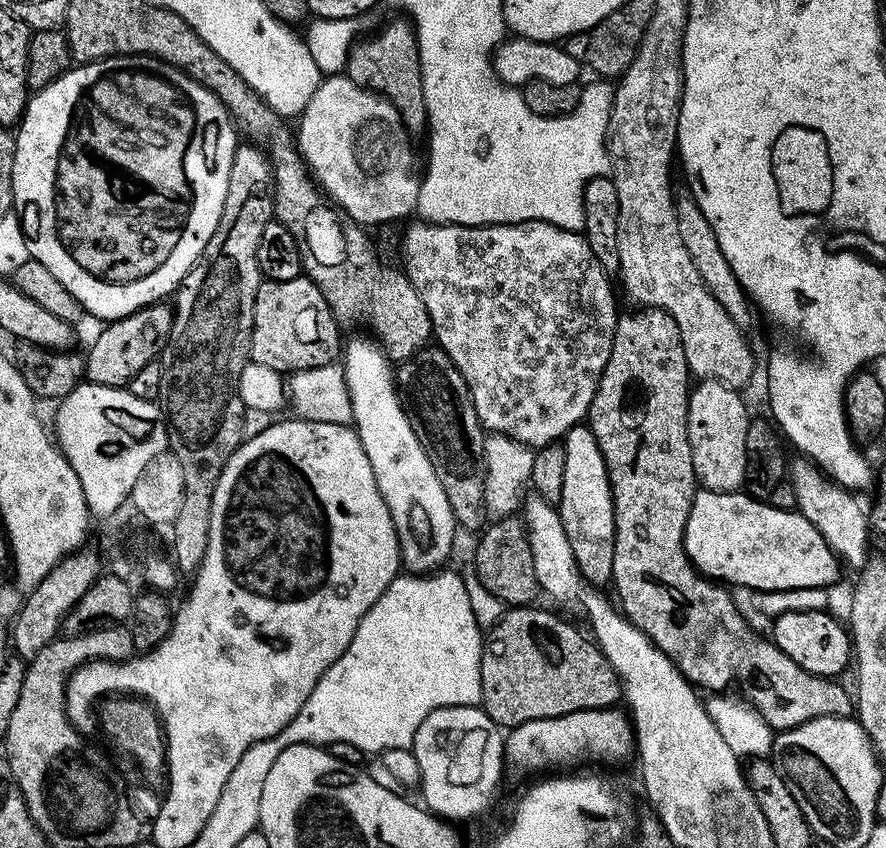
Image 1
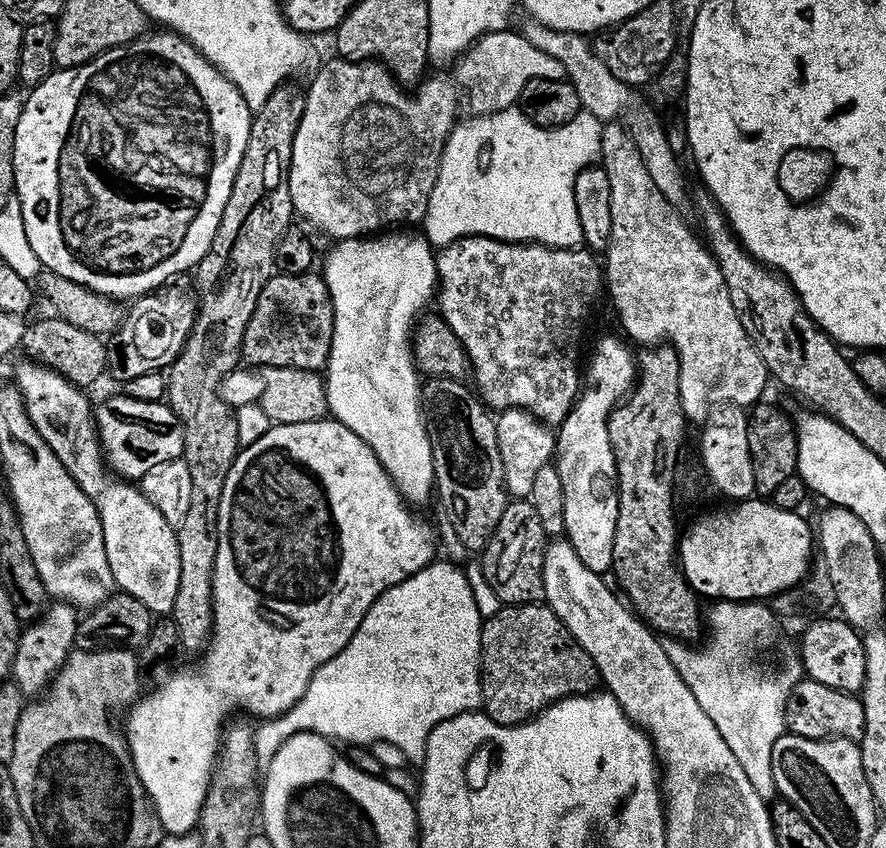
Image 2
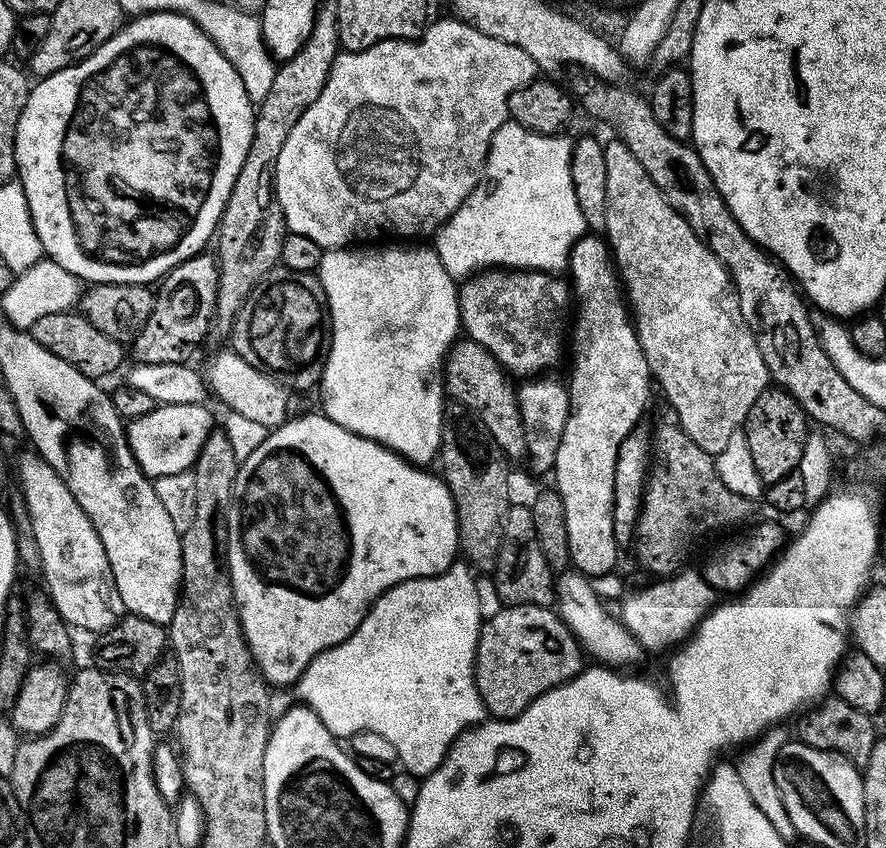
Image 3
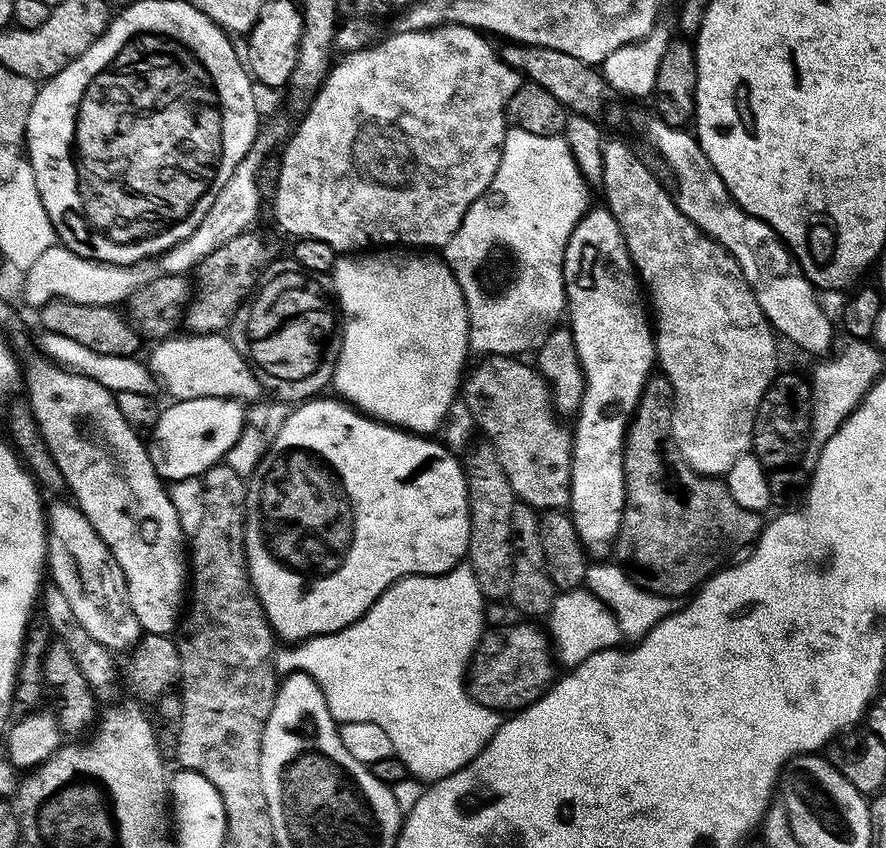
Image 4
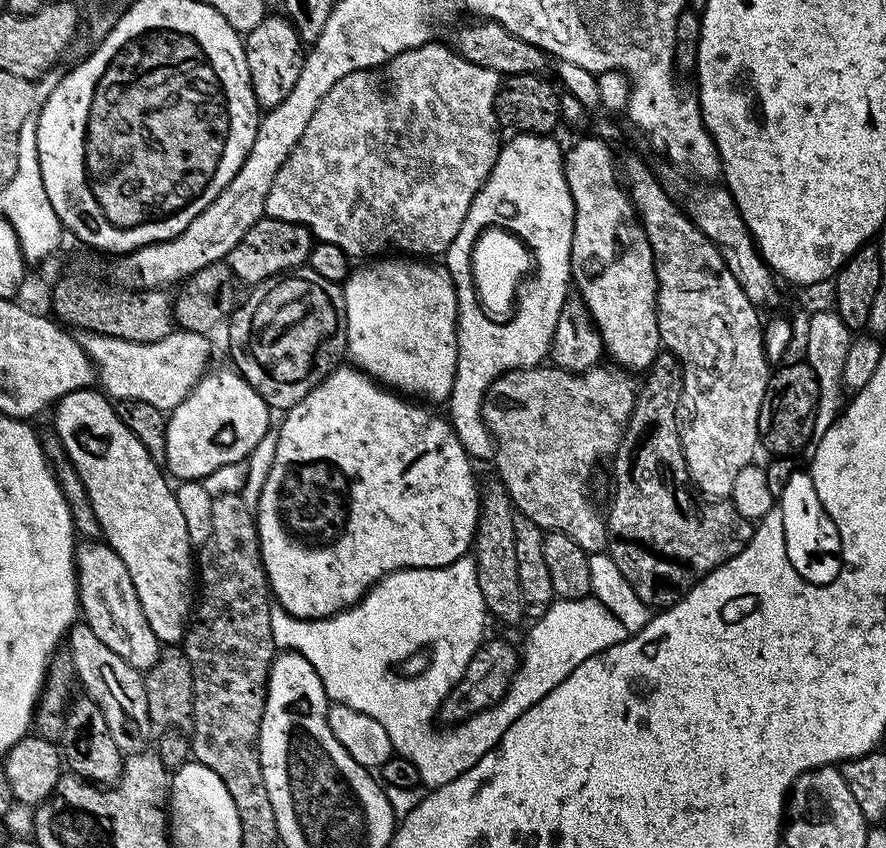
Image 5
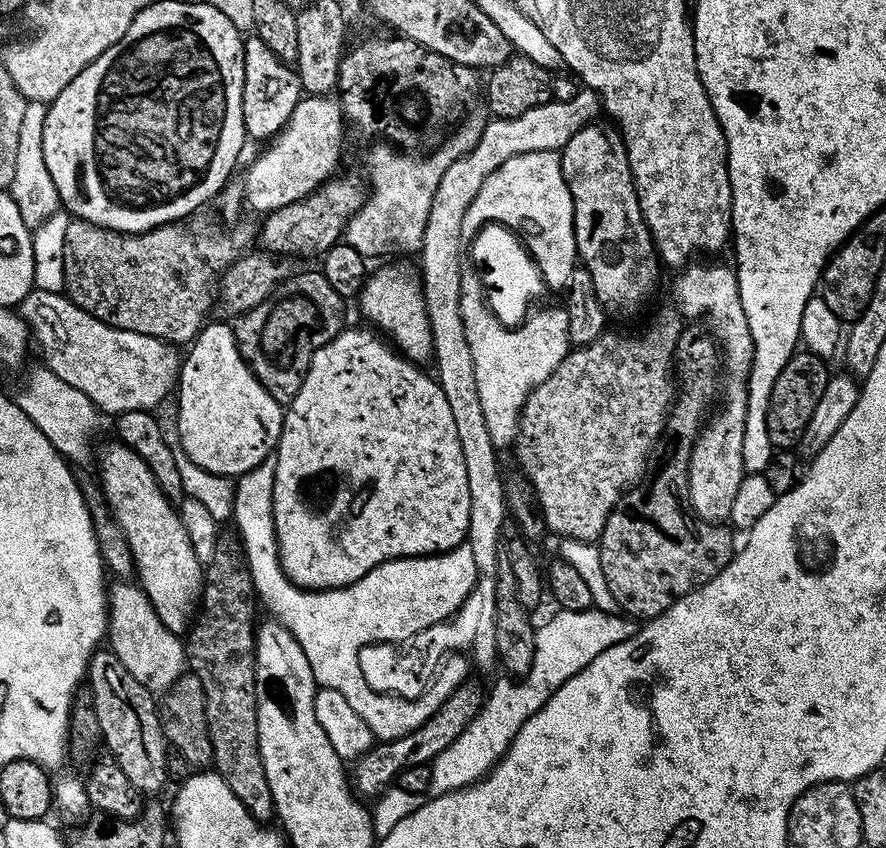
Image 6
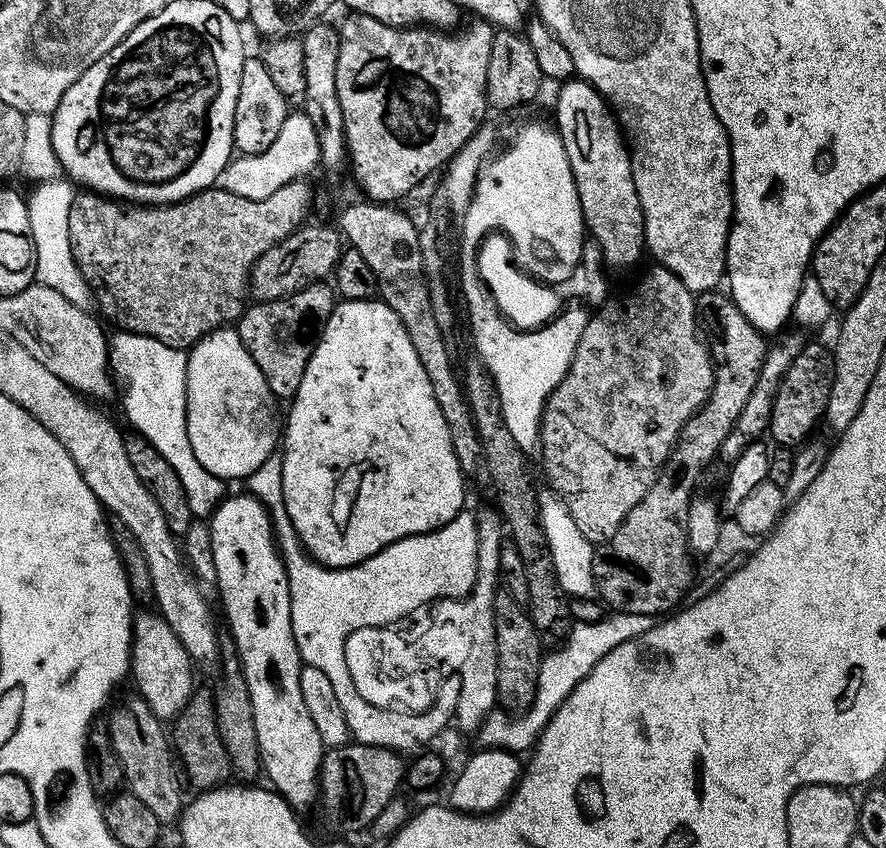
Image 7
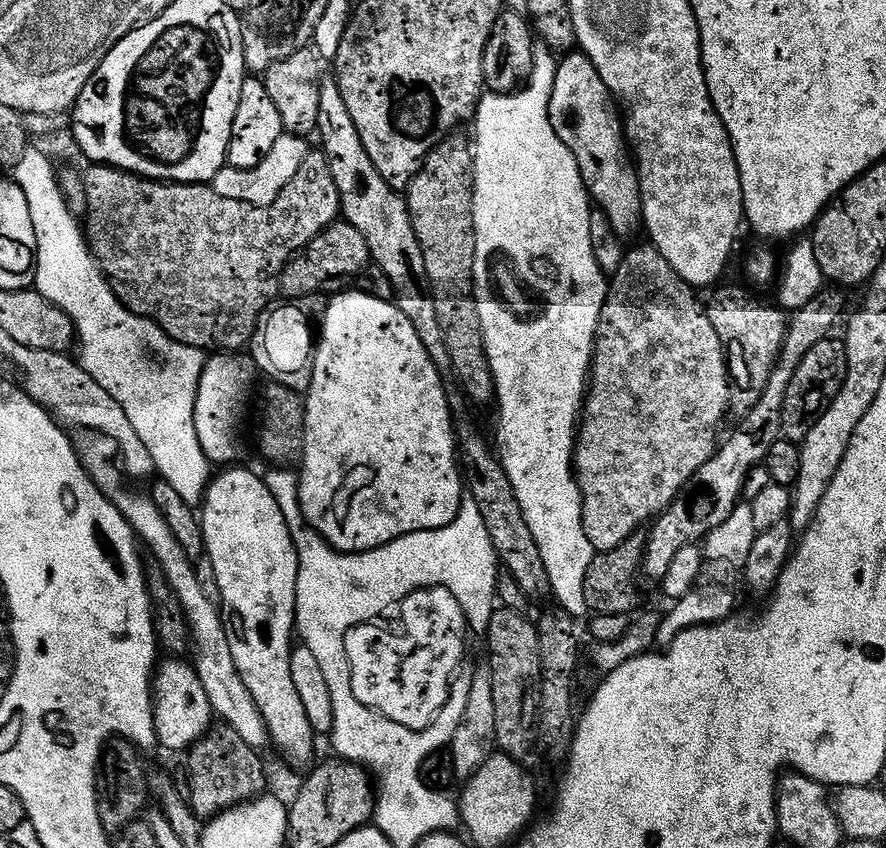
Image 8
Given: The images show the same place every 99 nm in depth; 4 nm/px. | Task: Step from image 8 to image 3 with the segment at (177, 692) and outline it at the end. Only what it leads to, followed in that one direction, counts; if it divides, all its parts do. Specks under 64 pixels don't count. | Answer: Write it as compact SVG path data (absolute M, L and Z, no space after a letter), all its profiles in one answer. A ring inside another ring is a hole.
M27 451L20 456L18 483L30 510L38 554L42 554L40 572L48 583L46 591L69 626L103 634L115 626L121 616L125 615L126 609L118 594L102 538L98 538L94 522L90 522L86 510L78 506L66 482L58 478L55 470L36 451Z

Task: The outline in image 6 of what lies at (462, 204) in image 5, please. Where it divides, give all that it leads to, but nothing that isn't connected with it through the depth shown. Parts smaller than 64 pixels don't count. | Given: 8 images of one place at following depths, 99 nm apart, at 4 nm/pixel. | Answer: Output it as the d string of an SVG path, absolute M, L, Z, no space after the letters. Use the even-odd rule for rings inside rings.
M305 95L301 98L298 106L294 106L294 114L287 127L280 133L278 139L268 146L270 148L249 166L248 177L243 177L247 207L249 209L252 207L254 211L260 212L259 214L267 214L282 206L290 206L290 202L301 200L303 196L309 196L319 184L323 184L341 167L339 164L340 151L344 148L344 128L346 129L346 117L339 99L331 95ZM466 117L456 129L453 127L435 145L432 151L436 152L424 157L408 150L397 150L387 142L373 143L376 145L369 150L368 157L364 160L365 166L368 167L368 195L364 198L364 205L356 211L354 218L350 218L344 230L343 239L346 243L354 246L354 250L358 250L358 254L365 258L384 256L388 248L392 252L419 253L423 246L423 234L430 216L431 204L434 202L434 194L443 174L451 163L471 151L478 142L485 123L485 117Z

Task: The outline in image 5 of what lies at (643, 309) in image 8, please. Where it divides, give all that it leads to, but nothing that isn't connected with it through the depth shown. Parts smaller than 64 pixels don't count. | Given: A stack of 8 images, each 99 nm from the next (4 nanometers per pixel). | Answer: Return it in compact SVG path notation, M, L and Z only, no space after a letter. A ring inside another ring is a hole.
M537 366L535 368L519 368L513 372L505 372L499 376L487 392L484 393L484 404L478 409L478 416L484 419L484 424L488 427L488 432L492 435L492 440L496 443L496 472L499 483L504 485L508 492L508 496L512 500L513 509L519 515L530 518L530 522L534 522L539 528L547 532L561 532L566 534L577 543L587 554L600 554L608 547L608 526L605 517L598 509L592 505L592 500L588 497L588 483L592 480L592 475L596 472L596 467L599 466L600 460L607 461L609 457L615 453L616 447L620 445L620 440L624 436L624 428L628 424L630 414L634 410L634 402L638 391L637 381L632 381L633 373L619 366L597 366L590 368L581 375L576 375L572 372L567 372L564 369L553 366Z

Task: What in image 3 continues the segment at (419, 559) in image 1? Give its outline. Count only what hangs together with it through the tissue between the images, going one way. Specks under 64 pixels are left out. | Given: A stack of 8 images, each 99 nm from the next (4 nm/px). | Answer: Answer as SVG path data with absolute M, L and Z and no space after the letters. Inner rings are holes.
M345 246L330 248L325 251L318 269L320 284L328 299L330 313L330 343L328 346L328 361L324 367L324 378L318 385L318 392L324 395L323 415L330 417L338 426L350 430L354 434L364 436L368 440L376 440L397 452L410 464L428 466L437 459L440 450L440 436L444 432L444 409L446 407L446 393L444 390L444 360L448 350L456 343L461 335L460 327L460 298L457 281L442 266L435 247L428 248L380 248L384 246Z

